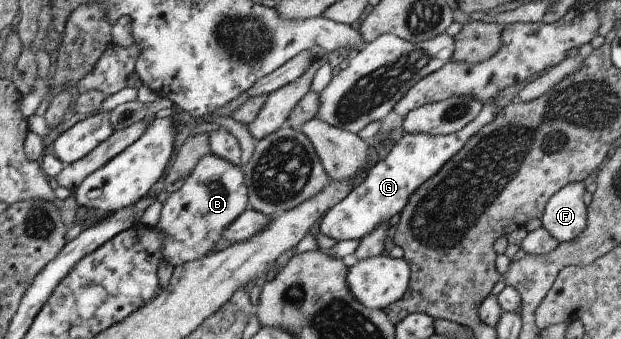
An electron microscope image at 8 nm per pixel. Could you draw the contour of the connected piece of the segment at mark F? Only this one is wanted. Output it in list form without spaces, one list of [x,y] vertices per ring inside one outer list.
[[[574,182],[561,187],[547,199],[540,223],[558,244],[575,240],[586,227],[587,211],[582,202],[584,191],[582,182]]]

